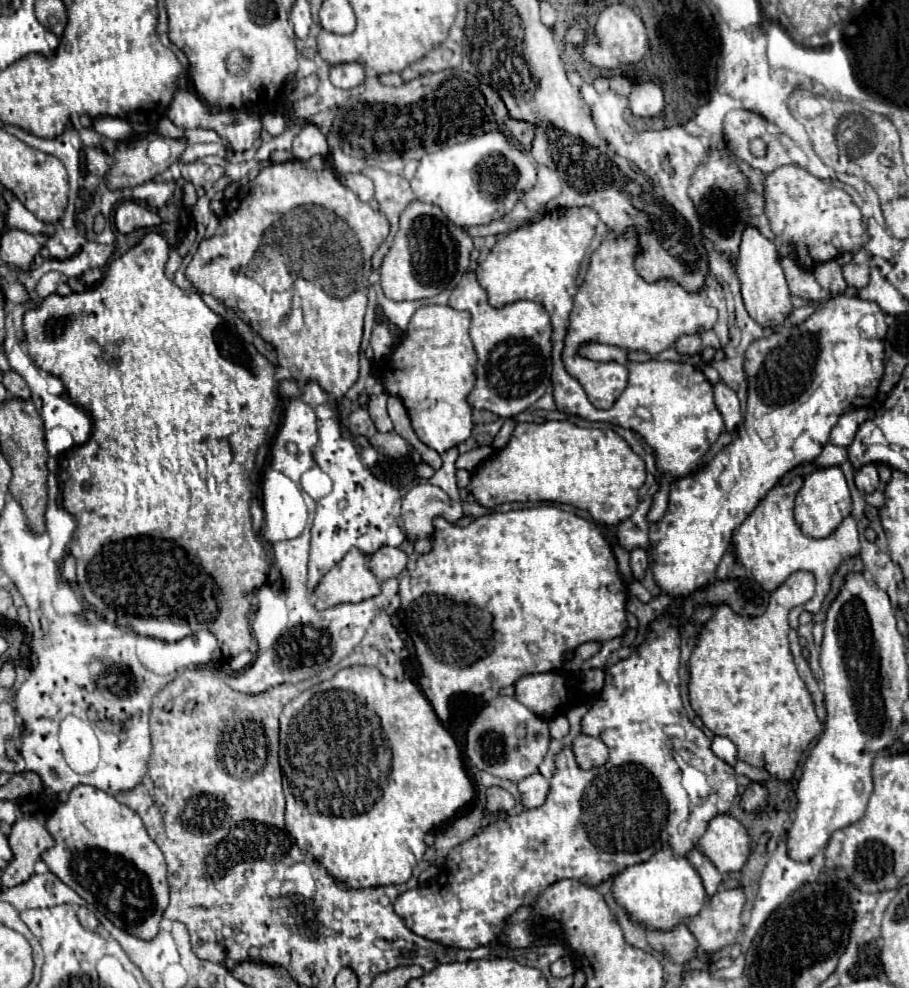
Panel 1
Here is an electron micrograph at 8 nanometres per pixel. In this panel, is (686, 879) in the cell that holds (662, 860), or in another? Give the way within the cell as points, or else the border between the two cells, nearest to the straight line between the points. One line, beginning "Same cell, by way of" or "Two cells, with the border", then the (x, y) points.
Same cell, by way of (674, 873)

